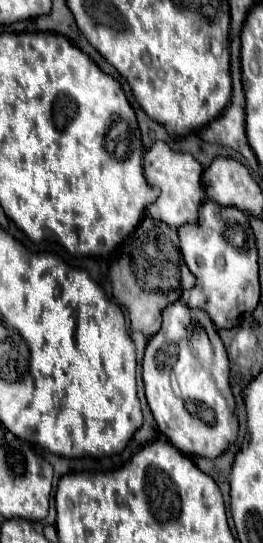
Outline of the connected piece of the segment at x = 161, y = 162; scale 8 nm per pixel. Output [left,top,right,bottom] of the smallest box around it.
[144,142,206,228]

